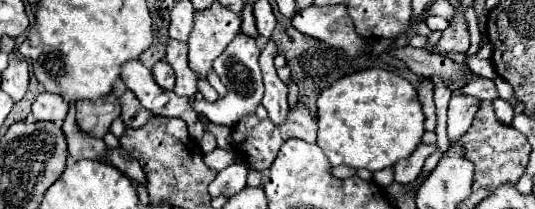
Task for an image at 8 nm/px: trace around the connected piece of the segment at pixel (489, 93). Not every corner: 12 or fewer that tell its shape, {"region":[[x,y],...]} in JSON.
{"region":[[477,77],[455,93],[497,99],[497,89],[491,79]]}

